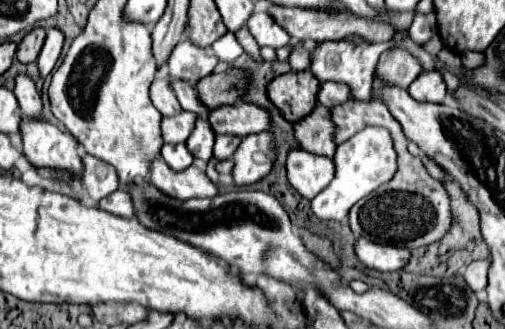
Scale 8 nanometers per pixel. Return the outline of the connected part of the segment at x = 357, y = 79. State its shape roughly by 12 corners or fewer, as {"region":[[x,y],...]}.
{"region":[[411,38],[374,44],[321,42],[311,72],[319,82],[341,82],[351,98],[371,98],[379,54],[405,48],[423,71],[432,56]]}

